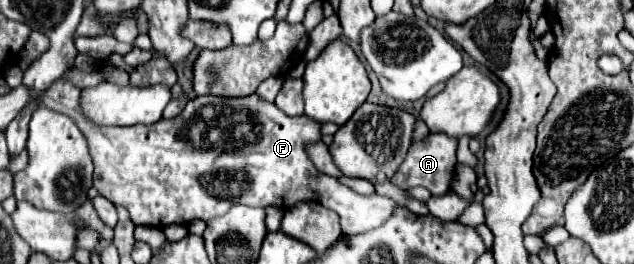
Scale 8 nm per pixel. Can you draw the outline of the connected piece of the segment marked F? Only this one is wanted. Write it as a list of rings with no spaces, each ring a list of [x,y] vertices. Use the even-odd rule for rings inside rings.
[[[56,80],[44,94],[44,106],[50,110],[58,110],[80,126],[86,136],[86,144],[90,150],[90,158],[94,162],[94,188],[114,202],[116,206],[124,206],[130,214],[130,220],[136,226],[154,226],[166,228],[170,224],[188,224],[196,218],[208,222],[214,216],[226,214],[232,204],[240,202],[246,206],[266,208],[270,204],[278,208],[292,206],[304,200],[318,200],[322,206],[334,210],[340,216],[340,224],[344,226],[344,234],[360,234],[368,228],[378,228],[386,218],[392,216],[396,202],[386,196],[360,196],[348,186],[340,184],[336,178],[320,174],[310,162],[304,146],[320,140],[320,124],[306,116],[286,116],[280,108],[270,102],[260,100],[256,94],[246,98],[218,98],[218,96],[198,96],[192,98],[180,116],[172,120],[160,120],[156,124],[144,126],[128,126],[128,128],[98,128],[86,120],[86,116],[78,110],[80,88],[72,86],[66,80]],[[210,146],[218,146],[226,154],[210,154]]]

